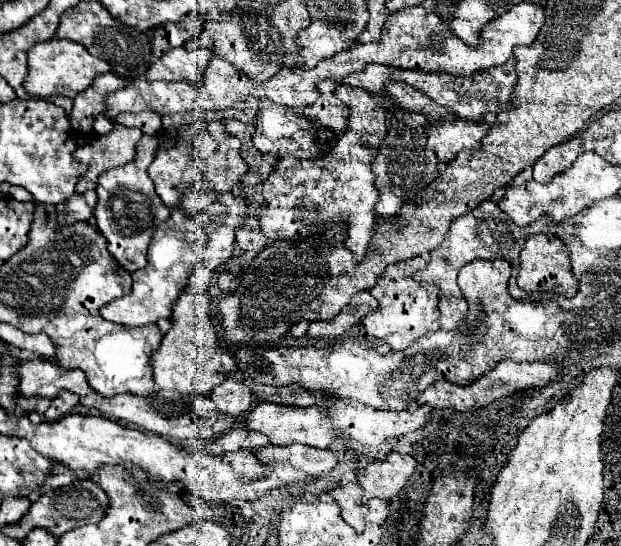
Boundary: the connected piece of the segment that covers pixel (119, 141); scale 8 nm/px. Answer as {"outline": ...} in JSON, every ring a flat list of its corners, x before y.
{"outline":[[114,123,114,129,108,135,98,135,86,145,74,151,74,159,84,163,88,169,80,177,76,185,76,193,86,193,88,189,96,189,100,173,130,163,136,153,136,145,142,139,142,131,136,127,126,127]]}

